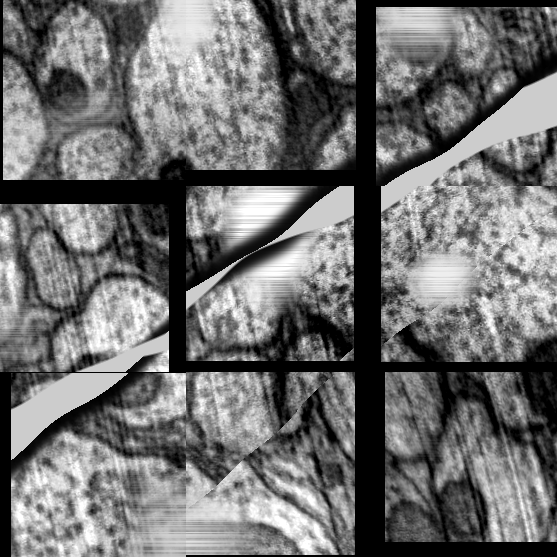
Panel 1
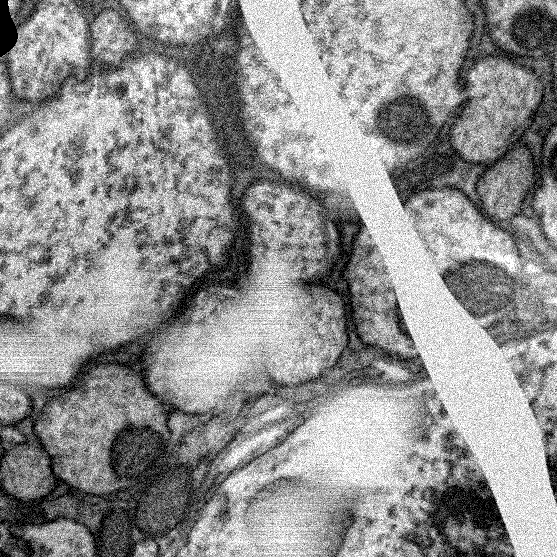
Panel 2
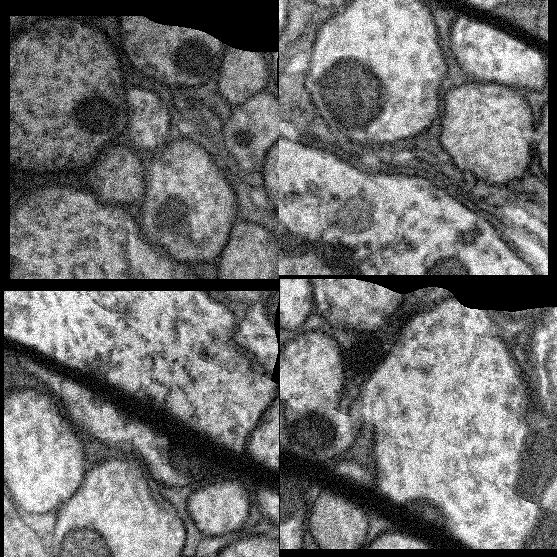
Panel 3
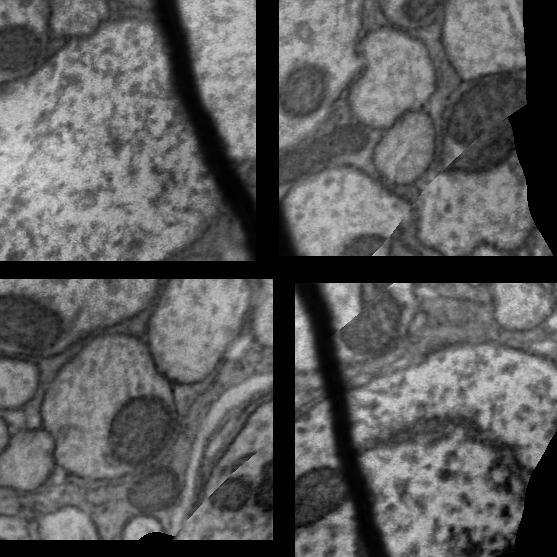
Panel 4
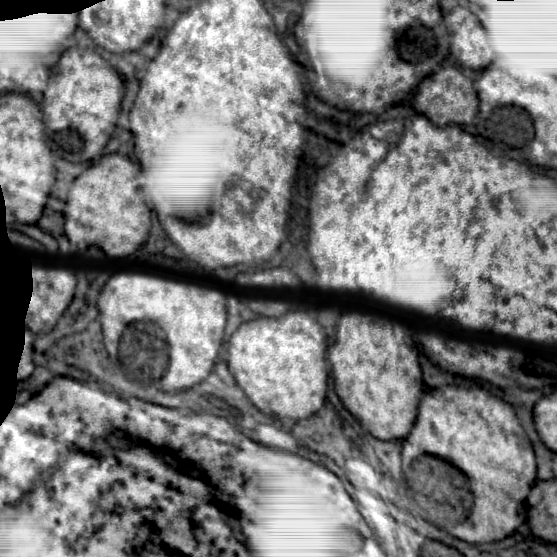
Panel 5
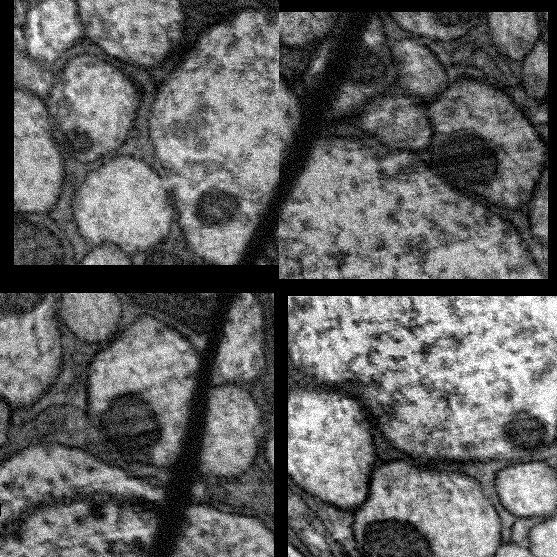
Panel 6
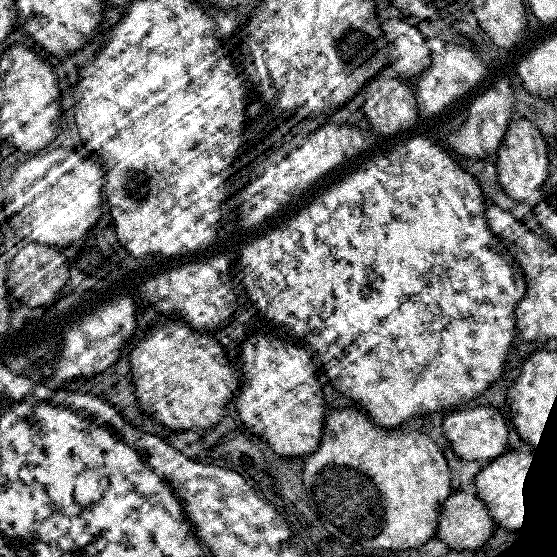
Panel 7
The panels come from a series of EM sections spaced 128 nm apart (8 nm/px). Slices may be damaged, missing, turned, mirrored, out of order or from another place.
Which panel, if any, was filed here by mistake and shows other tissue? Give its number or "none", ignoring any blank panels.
none

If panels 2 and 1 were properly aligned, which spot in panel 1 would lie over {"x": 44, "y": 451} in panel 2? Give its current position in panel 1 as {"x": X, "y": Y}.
{"x": 553, "y": 514}

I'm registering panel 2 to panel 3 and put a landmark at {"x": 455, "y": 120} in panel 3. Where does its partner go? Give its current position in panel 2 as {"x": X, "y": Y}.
{"x": 337, "y": 323}

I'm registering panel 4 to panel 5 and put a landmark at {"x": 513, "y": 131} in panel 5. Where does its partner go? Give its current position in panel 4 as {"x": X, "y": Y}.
{"x": 12, "y": 52}

